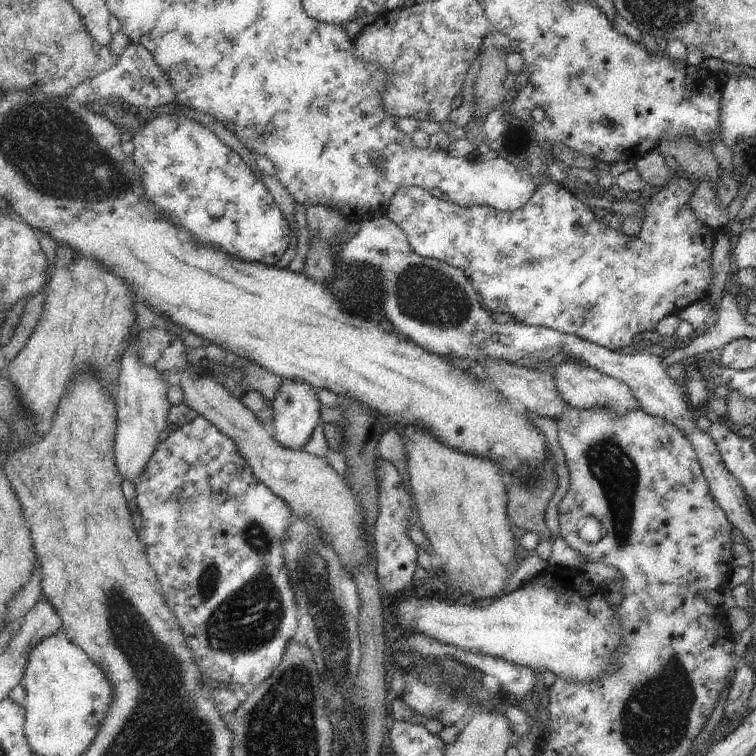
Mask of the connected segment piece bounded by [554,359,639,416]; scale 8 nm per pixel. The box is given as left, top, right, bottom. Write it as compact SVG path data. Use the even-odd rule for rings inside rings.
M564 359L563 361L558 368L554 368L554 384L560 392L560 398L569 406L579 410L595 407L612 408L618 416L624 416L624 412L639 408L636 398L632 396L632 392L626 384L590 368L580 360Z

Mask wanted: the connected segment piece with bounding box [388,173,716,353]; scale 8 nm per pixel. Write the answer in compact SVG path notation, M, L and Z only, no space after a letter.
M683 173L676 177L672 176L664 186L649 195L644 195L642 203L645 206L645 219L640 226L641 230L638 236L626 236L621 230L605 227L595 217L593 210L586 207L573 193L562 185L552 182L546 186L537 186L537 190L528 203L515 212L500 211L492 206L462 207L448 200L447 197L436 198L432 192L423 187L402 188L396 192L388 216L406 232L408 242L416 254L460 268L466 279L472 284L474 291L480 296L480 300L488 306L490 313L510 314L516 320L517 325L547 327L561 334L573 335L581 340L592 342L607 350L626 353L630 351L628 346L630 348L636 346L634 340L638 340L639 344L640 334L645 331L655 331L662 318L668 314L678 314L684 308L706 299L706 292L712 282L712 252L716 233L712 228L704 225L702 220L698 220L694 216L694 212L690 212L688 202L690 202L690 196L696 191L696 188L696 182Z

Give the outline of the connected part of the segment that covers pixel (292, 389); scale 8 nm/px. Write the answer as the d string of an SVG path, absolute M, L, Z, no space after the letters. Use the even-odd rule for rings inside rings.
M284 379L275 401L274 436L278 442L292 450L306 451L316 428L323 422L322 402L311 385L296 379Z

